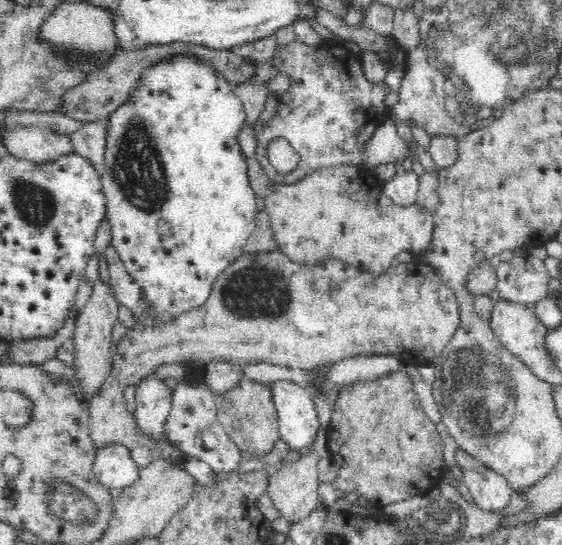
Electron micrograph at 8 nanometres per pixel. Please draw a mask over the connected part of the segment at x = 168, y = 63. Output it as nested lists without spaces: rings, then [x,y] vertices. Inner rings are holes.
[[[173,54],[171,58],[165,58],[165,60],[159,60],[159,62],[155,62],[153,66],[149,66],[149,68],[145,68],[142,70],[139,76],[139,80],[137,80],[137,86],[133,86],[132,92],[130,93],[130,98],[123,102],[117,110],[113,110],[107,118],[105,118],[106,126],[105,126],[105,154],[103,160],[103,171],[99,173],[101,177],[101,184],[103,185],[103,190],[106,198],[106,218],[109,218],[110,229],[112,234],[112,245],[115,247],[115,250],[119,253],[123,264],[125,265],[126,271],[129,273],[129,276],[139,285],[141,289],[143,289],[143,293],[145,293],[145,297],[147,297],[147,301],[151,301],[151,305],[155,307],[155,311],[157,311],[157,320],[153,324],[163,324],[167,321],[171,321],[175,319],[178,315],[181,315],[182,312],[187,312],[190,309],[202,306],[207,298],[211,294],[211,290],[213,287],[213,282],[215,279],[231,262],[235,259],[238,259],[239,256],[242,255],[247,249],[250,248],[253,243],[253,236],[256,233],[255,229],[255,214],[259,211],[257,209],[257,205],[255,205],[255,198],[257,196],[256,192],[252,189],[250,185],[249,175],[248,175],[248,164],[247,159],[241,153],[239,149],[239,142],[237,141],[237,136],[239,136],[239,132],[245,126],[246,121],[246,112],[243,106],[243,103],[240,101],[239,97],[235,95],[235,86],[230,84],[228,80],[225,80],[225,77],[210,64],[207,64],[199,58],[198,56],[193,56],[192,54]]]

